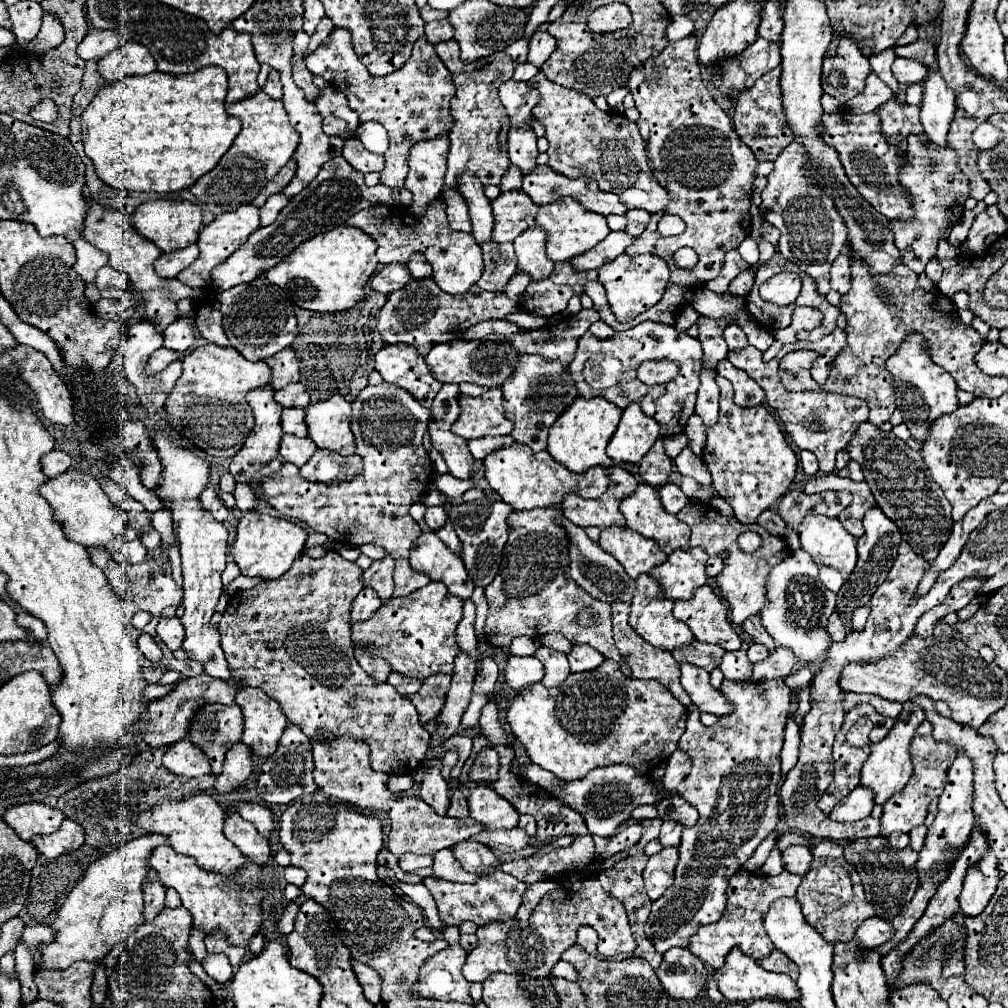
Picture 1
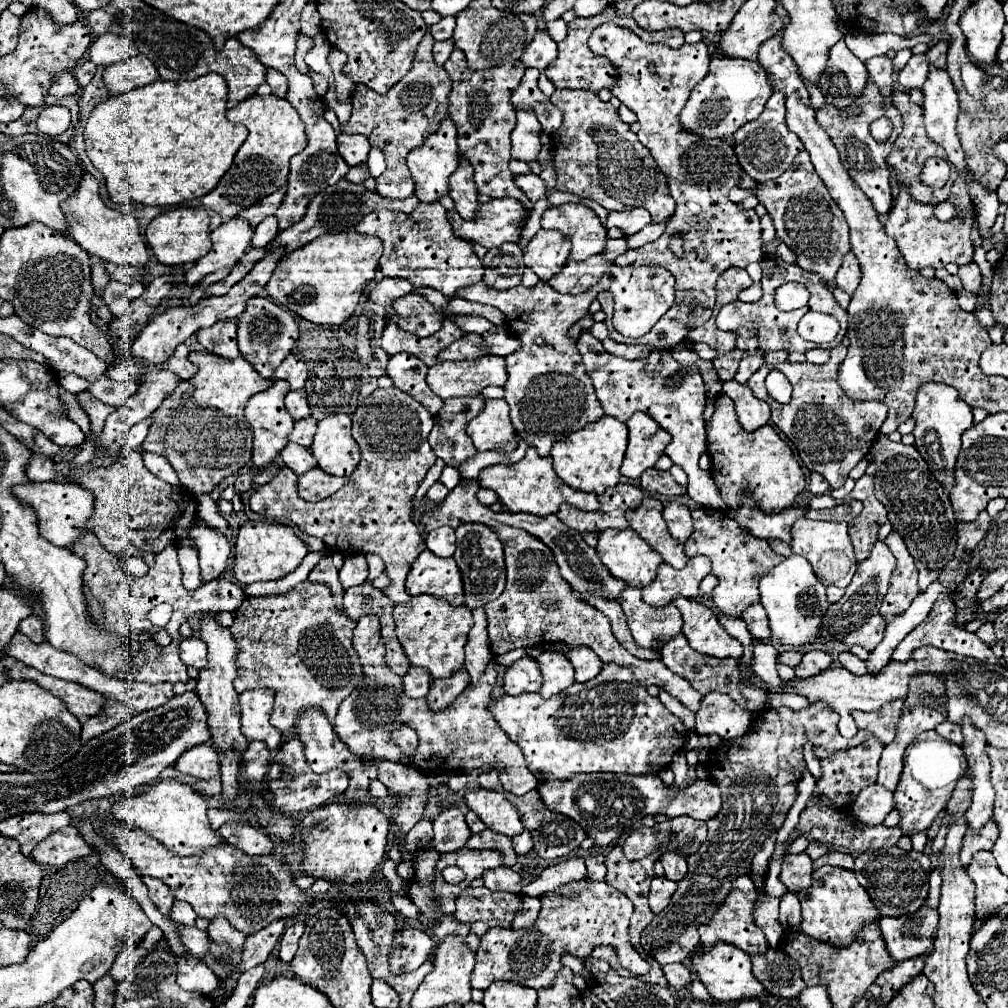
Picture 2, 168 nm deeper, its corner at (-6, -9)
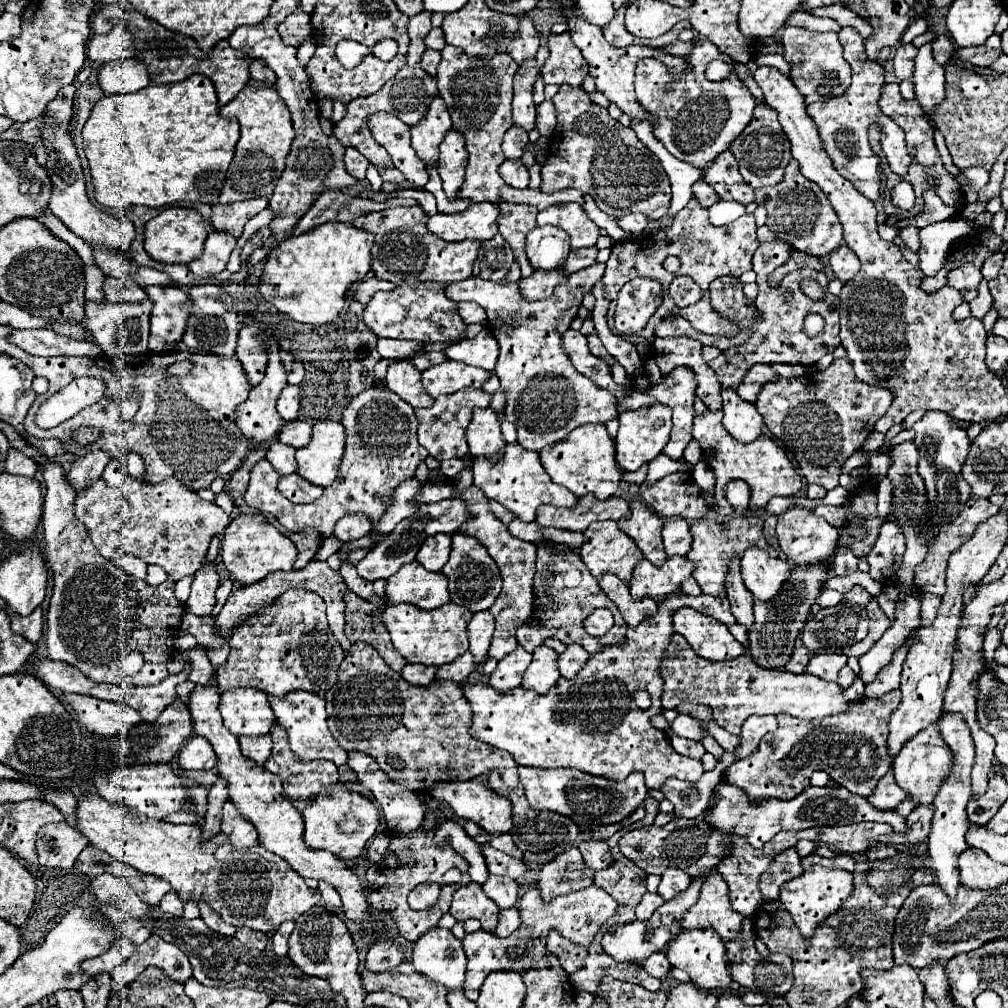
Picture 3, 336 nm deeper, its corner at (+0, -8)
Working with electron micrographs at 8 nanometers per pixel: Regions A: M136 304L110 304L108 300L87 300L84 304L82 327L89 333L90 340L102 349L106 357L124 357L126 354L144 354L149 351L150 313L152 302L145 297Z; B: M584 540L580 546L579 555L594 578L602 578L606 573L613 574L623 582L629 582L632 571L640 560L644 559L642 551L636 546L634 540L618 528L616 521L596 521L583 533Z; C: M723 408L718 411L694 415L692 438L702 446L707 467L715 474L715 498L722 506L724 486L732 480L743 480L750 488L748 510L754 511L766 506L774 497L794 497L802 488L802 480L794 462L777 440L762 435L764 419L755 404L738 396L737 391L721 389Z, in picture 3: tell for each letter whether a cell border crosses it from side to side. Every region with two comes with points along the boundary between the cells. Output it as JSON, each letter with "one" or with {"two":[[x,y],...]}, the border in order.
{"A":"one","B":"one","C":{"two":[[721,410],[721,425],[739,441],[752,441],[758,435],[761,435]]}}

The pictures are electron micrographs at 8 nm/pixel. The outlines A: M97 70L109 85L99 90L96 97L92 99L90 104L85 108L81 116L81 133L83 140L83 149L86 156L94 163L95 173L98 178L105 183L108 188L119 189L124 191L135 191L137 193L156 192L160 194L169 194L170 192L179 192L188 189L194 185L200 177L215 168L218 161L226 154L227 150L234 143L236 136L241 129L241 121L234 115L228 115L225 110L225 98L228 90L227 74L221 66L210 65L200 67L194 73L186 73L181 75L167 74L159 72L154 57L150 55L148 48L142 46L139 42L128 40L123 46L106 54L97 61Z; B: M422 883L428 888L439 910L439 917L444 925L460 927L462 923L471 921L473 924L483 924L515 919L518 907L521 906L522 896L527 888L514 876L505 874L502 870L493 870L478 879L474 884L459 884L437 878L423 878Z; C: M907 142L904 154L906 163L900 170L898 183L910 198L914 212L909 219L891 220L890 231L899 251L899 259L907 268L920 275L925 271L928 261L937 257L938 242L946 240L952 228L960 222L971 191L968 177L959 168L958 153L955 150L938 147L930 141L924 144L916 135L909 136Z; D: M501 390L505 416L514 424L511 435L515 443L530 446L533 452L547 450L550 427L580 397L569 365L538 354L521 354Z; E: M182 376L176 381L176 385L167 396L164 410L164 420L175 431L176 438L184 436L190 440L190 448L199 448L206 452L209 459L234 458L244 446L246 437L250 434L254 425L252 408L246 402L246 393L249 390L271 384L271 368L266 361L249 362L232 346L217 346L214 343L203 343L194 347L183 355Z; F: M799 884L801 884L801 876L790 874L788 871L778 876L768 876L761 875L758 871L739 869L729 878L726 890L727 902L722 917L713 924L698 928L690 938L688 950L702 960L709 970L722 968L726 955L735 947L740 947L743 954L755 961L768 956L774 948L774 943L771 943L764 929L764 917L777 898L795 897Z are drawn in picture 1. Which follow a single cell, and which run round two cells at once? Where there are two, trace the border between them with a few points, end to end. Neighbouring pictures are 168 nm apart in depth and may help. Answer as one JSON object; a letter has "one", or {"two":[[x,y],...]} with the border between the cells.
{"A":{"two":[[156,68],[154,71],[122,77],[109,83]]},"B":"one","C":"one","D":"one","E":"one","F":"one"}

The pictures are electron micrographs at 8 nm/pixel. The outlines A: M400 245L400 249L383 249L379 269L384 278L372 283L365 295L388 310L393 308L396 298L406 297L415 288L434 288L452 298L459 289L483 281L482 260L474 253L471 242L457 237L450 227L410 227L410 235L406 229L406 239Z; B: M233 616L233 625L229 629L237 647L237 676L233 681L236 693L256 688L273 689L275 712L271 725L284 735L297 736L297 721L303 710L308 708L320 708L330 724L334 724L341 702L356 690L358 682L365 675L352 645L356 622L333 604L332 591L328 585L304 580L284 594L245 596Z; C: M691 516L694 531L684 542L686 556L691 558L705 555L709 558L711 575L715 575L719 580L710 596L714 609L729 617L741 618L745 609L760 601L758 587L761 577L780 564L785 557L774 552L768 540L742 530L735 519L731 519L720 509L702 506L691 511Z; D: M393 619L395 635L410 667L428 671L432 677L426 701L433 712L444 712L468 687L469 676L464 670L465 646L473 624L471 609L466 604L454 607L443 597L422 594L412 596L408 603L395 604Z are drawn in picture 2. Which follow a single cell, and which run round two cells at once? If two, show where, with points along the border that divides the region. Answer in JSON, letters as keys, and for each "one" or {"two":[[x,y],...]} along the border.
{"A":{"two":[[384,278],[386,276],[403,277],[415,287]]},"B":"one","C":"one","D":{"two":[[463,668],[460,668],[450,676],[433,680]]}}

